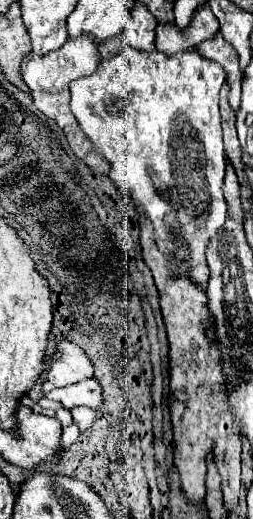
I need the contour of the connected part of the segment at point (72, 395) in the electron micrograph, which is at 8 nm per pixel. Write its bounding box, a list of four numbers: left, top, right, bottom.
[45,379,101,409]

